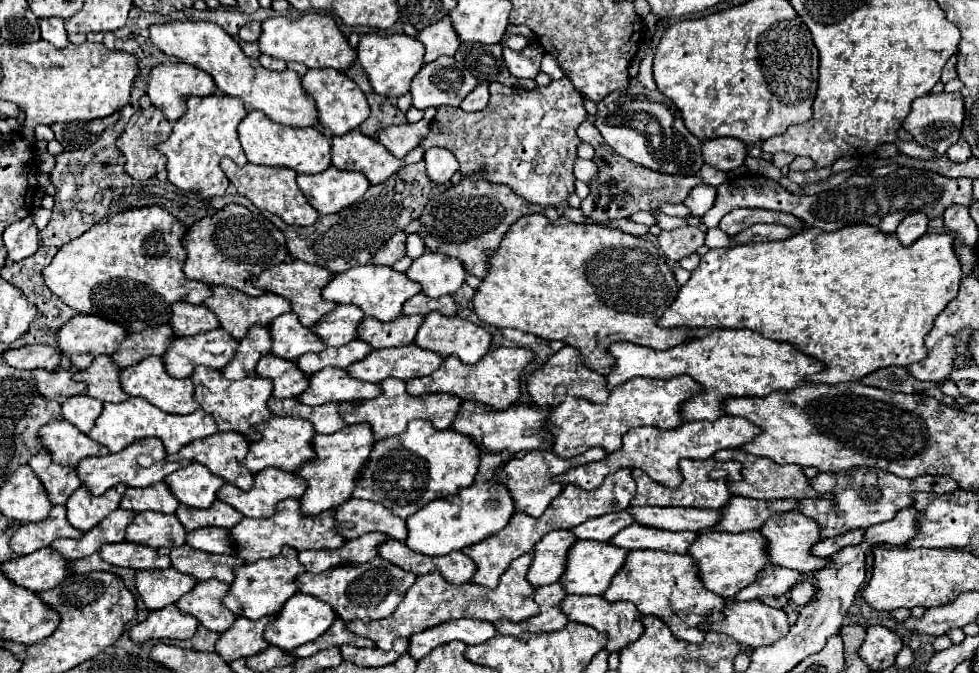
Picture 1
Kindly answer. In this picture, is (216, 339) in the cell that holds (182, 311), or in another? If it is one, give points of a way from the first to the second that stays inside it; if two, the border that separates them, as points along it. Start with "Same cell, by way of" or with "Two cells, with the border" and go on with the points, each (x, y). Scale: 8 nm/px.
Two cells, with the border (176, 337), (196, 336), (197, 334), (207, 333), (211, 330), (216, 330), (220, 327)

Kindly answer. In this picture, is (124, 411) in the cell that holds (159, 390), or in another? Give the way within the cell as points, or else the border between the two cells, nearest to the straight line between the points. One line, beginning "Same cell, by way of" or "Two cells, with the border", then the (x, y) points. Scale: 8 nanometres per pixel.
Two cells, with the border (130, 397), (144, 398), (157, 408), (163, 410), (163, 412), (169, 412), (169, 414), (187, 415), (201, 409)

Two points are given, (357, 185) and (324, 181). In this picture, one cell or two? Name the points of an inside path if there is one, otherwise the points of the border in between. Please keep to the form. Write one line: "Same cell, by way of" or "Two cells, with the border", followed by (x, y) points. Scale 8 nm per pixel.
Same cell, by way of (339, 185)

